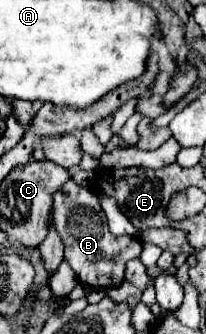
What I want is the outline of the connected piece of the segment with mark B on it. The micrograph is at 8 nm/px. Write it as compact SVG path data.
M69 179L53 195L53 219L65 245L65 261L75 271L77 279L95 289L111 289L123 283L125 263L141 255L141 243L135 237L113 237L107 227L107 217L99 205L99 197L87 187Z

